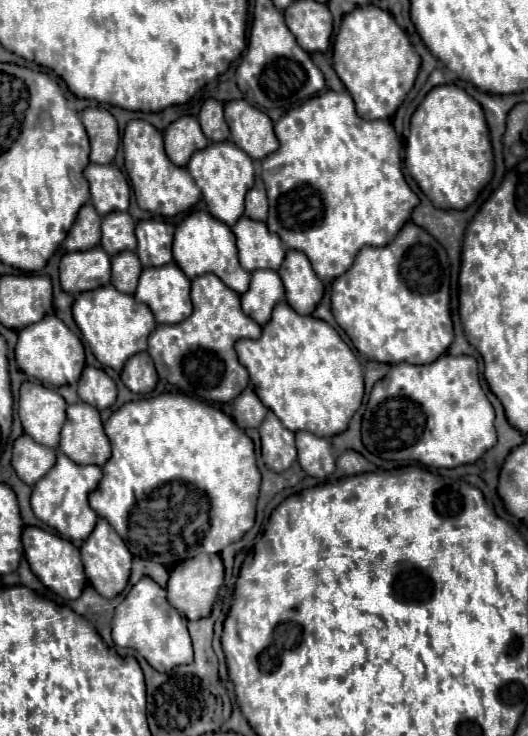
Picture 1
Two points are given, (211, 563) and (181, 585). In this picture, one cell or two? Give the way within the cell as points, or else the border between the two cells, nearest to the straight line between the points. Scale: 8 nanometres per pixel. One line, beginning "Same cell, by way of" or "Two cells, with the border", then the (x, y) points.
Same cell, by way of (192, 570)

